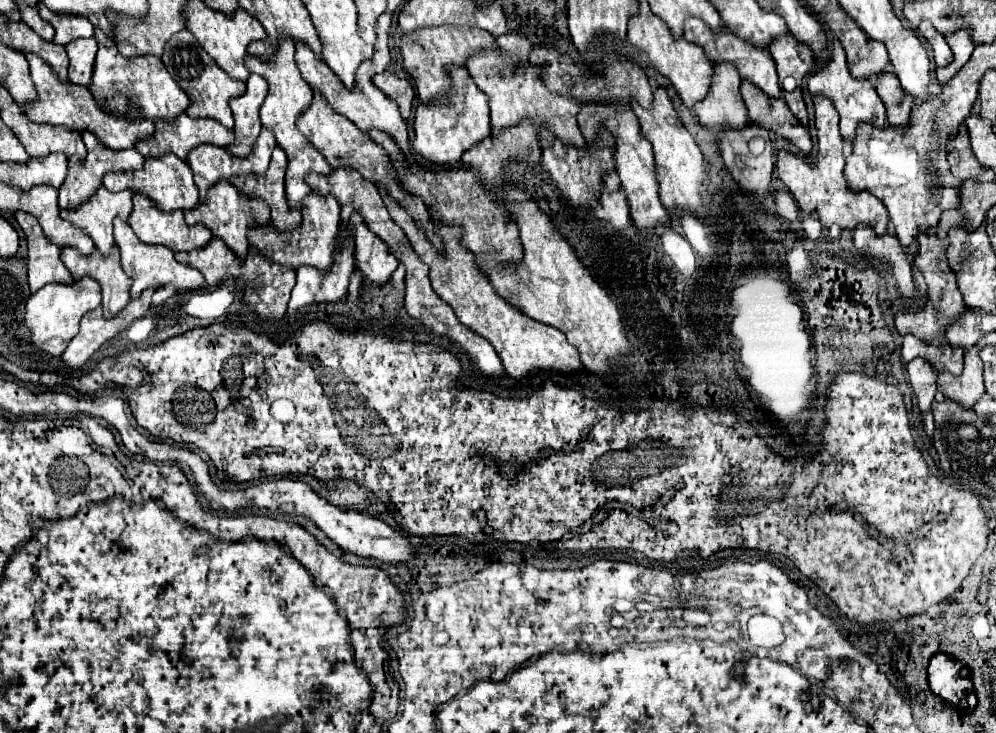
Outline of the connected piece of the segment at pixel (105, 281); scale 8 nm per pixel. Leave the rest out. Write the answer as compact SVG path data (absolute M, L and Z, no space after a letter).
M116 246L110 250L110 256L102 256L98 250L94 250L92 256L82 256L74 248L64 248L62 262L72 272L74 280L92 276L100 282L106 318L118 314L130 302L130 276L126 276L120 266L120 252Z

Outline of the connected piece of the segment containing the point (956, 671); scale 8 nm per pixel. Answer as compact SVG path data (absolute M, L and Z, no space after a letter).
M934 654L928 666L928 682L936 696L952 706L958 706L964 698L974 698L970 692L970 668L958 664L946 654Z

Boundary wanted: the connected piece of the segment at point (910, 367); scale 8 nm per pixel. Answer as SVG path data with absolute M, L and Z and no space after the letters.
M910 360L906 364L906 372L908 372L910 384L914 388L914 394L918 398L920 412L922 412L922 416L926 416L930 412L930 404L938 390L936 372L934 372L934 368L930 368L930 364L926 364L926 360Z

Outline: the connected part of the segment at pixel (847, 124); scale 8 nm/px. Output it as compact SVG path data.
M836 38L832 42L832 50L830 50L828 62L822 66L822 70L818 70L816 74L810 76L808 90L810 90L810 94L828 96L834 102L834 108L840 114L840 134L848 142L854 140L856 126L860 122L874 124L876 128L884 128L886 126L886 110L884 110L884 104L882 104L880 96L876 94L874 84L870 80L858 80L858 78L854 78L850 74L848 64L846 64L846 56L844 56L844 48L842 48L842 44Z

